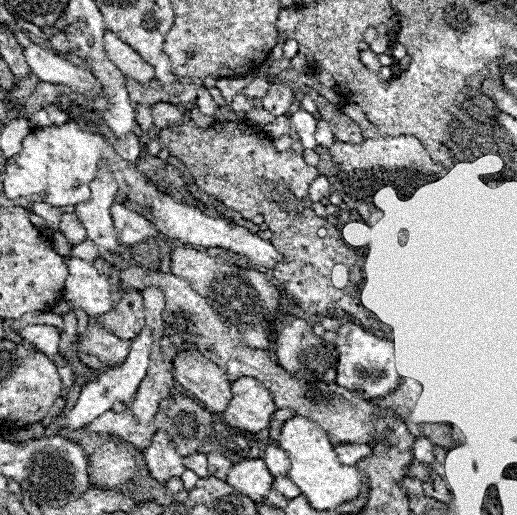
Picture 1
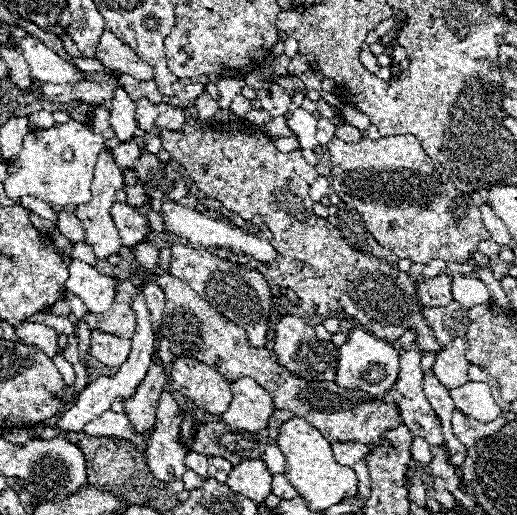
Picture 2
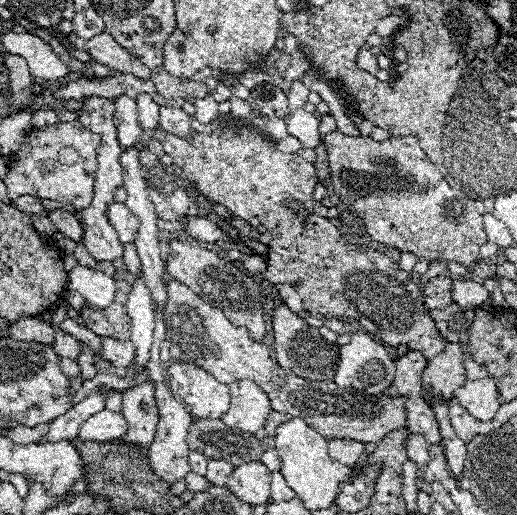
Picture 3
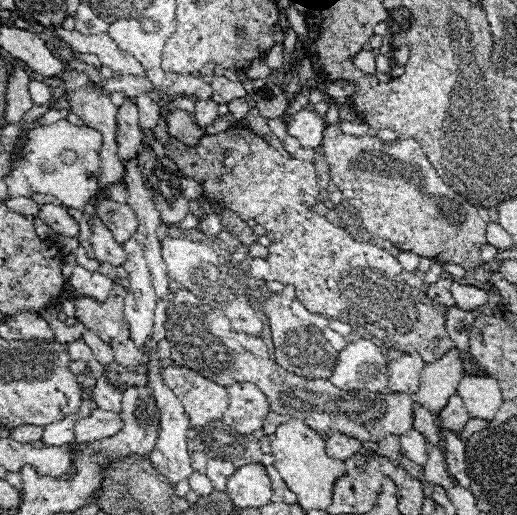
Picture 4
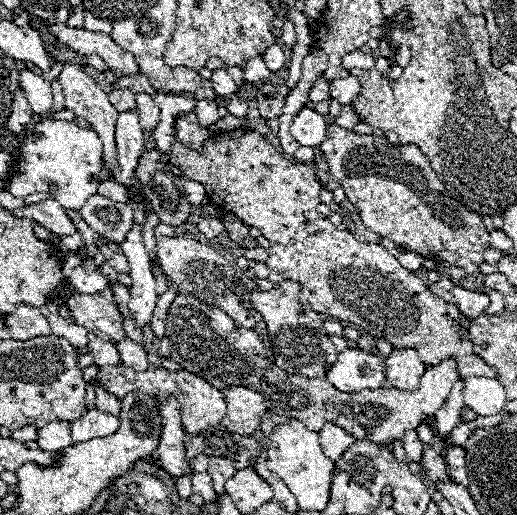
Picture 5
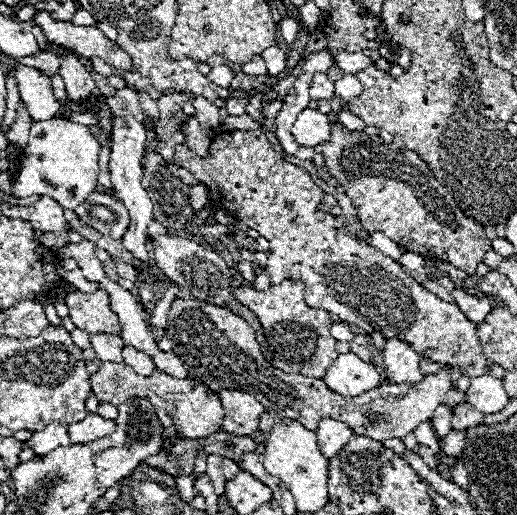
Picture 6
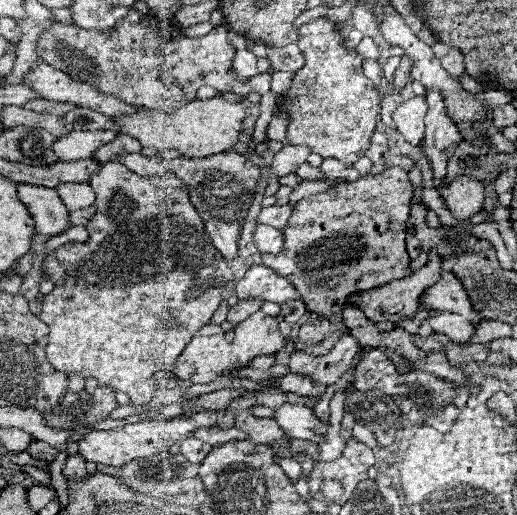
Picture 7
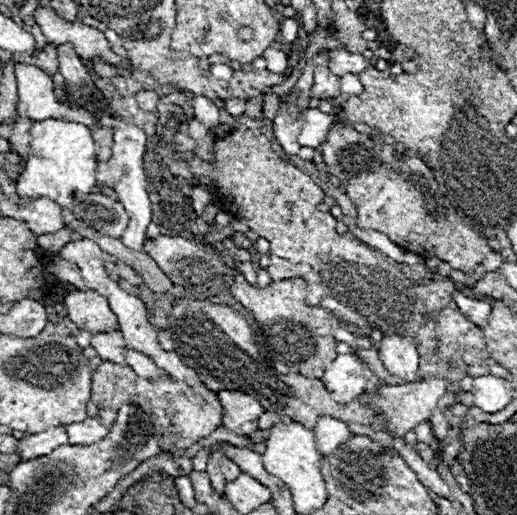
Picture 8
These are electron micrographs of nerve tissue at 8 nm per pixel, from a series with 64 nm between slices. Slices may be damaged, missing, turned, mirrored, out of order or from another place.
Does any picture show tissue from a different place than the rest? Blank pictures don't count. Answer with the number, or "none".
7

